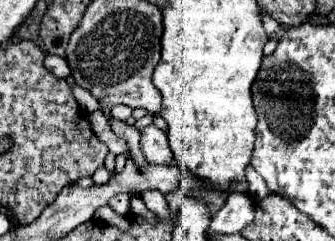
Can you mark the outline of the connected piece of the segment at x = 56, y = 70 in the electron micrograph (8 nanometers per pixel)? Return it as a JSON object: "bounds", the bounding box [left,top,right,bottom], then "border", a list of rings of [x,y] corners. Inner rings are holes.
{"bounds":[45,54,71,78],"border":[[[47,54],[47,58],[45,58],[45,68],[47,68],[51,74],[59,76],[59,78],[67,78],[69,72],[71,72],[65,58],[61,58],[61,56],[51,56],[51,54]]]}

